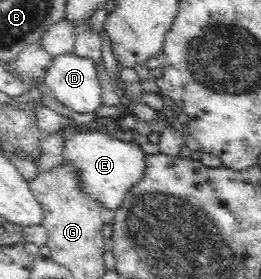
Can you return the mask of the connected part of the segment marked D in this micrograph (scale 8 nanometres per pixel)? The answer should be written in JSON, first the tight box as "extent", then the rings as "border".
{"extent":[44,53,102,113],"border":[[[74,53],[55,57],[44,81],[48,92],[76,113],[92,113],[102,105],[102,80],[89,57]]]}

